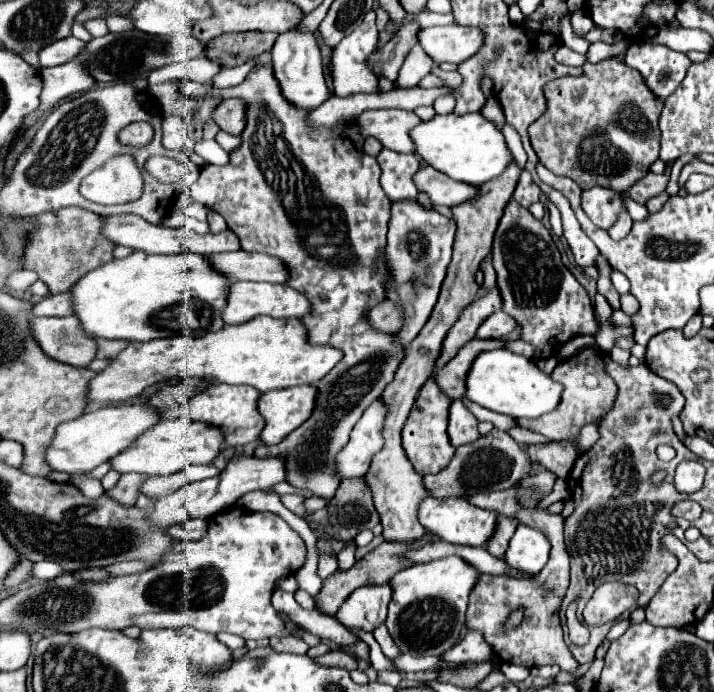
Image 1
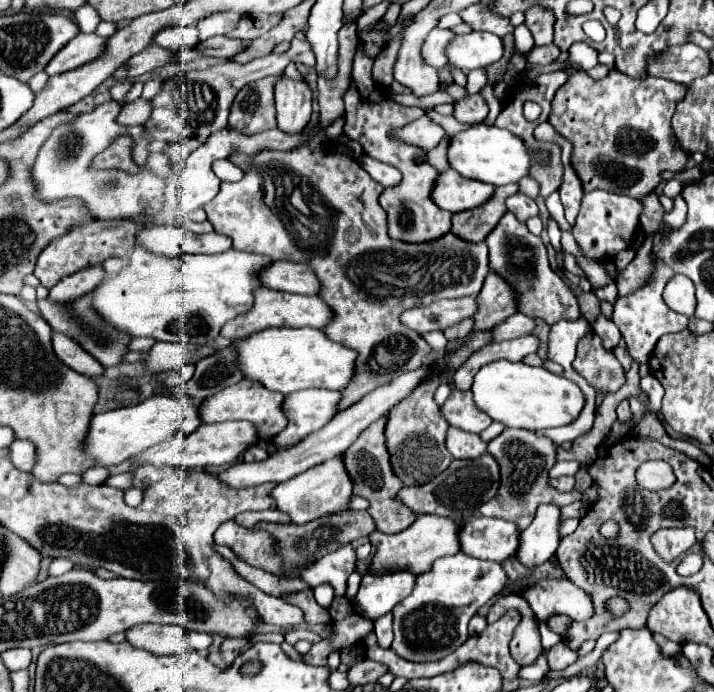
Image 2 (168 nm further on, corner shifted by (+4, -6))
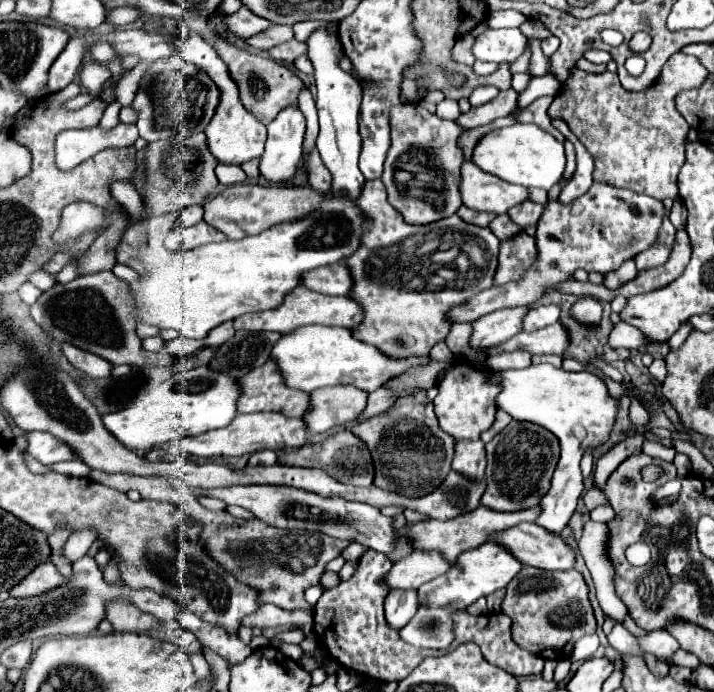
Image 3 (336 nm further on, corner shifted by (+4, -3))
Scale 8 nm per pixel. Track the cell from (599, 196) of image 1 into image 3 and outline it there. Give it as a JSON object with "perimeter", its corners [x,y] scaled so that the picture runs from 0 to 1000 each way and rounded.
{"perimeter":[[[832,263],[818,283],[812,283],[796,298],[787,298],[782,289],[768,292],[751,332],[751,355],[756,367],[751,382],[737,393],[734,405],[720,410],[714,408],[706,413],[689,413],[661,428],[661,434],[633,442],[627,448],[627,462],[633,462],[636,468],[664,465],[672,457],[703,445],[739,442],[745,436],[754,436],[768,413],[801,402],[801,393],[810,387],[821,393],[835,390],[840,396],[857,393],[871,379],[888,373],[894,364],[905,361],[919,347],[927,312],[930,298],[924,289],[838,263]]]}

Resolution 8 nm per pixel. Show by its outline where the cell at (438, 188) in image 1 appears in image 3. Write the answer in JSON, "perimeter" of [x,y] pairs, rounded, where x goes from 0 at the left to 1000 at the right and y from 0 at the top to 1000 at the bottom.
{"perimeter":[[[653,231],[644,243],[644,280],[650,298],[692,309],[706,309],[711,301],[739,286],[739,275],[734,269],[720,269],[689,251],[681,251],[658,231]]]}

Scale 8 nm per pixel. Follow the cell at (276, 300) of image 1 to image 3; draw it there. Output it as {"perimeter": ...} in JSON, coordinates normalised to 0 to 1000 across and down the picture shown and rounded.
{"perimeter":[[[426,413],[412,416],[401,431],[398,439],[392,439],[392,445],[381,445],[375,451],[359,451],[359,454],[342,454],[336,460],[328,462],[328,477],[384,477],[384,480],[409,480],[417,471],[429,471],[429,468],[454,468],[454,471],[482,471],[482,474],[493,474],[499,468],[504,468],[507,462],[507,448],[504,442],[493,434],[493,431],[471,431],[471,428],[454,428],[445,422],[437,422]]]}

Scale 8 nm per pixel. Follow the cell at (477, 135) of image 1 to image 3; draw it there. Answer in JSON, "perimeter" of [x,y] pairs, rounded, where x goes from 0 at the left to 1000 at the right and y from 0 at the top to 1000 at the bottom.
{"perimeter":[[[717,179],[711,185],[683,191],[678,199],[672,199],[661,217],[661,234],[672,246],[692,251],[709,263],[737,272],[751,269],[759,275],[770,275],[790,249],[793,225],[790,208],[782,205],[773,194],[756,188],[751,179]]]}

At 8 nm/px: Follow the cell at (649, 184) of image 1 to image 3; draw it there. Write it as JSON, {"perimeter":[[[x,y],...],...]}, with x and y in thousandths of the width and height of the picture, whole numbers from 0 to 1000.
{"perimeter":[[[930,309],[927,327],[924,327],[924,341],[919,344],[919,353],[913,353],[913,358],[896,364],[896,370],[888,373],[891,384],[896,390],[902,390],[902,387],[916,387],[922,382],[930,382],[938,370],[938,355],[944,350],[944,338],[947,338],[947,329],[936,318],[936,309]]]}

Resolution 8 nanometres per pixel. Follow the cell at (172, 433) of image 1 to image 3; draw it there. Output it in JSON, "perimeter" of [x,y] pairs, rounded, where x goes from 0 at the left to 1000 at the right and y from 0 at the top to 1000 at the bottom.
{"perimeter":[[[361,595],[361,598],[333,598],[325,613],[286,624],[280,630],[263,630],[252,636],[252,647],[263,656],[294,662],[294,659],[339,659],[356,656],[361,650],[389,650],[398,645],[420,645],[431,633],[429,616],[420,604],[401,604],[389,595]]]}

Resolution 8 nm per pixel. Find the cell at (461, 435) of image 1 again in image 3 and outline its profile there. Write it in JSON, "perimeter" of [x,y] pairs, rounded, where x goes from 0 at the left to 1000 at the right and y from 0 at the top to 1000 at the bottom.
{"perimeter":[[[641,636],[633,676],[655,691],[672,694],[681,679],[681,656],[675,636]]]}

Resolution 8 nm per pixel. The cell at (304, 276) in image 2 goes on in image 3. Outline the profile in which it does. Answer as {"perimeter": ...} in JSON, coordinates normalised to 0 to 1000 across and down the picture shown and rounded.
{"perimeter":[[[459,382],[454,387],[426,393],[423,413],[459,428],[487,428],[493,416],[493,399],[482,382]]]}

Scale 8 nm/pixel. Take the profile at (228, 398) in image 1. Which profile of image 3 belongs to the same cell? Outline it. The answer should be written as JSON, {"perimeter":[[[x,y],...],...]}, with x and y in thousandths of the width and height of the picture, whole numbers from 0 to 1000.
{"perimeter":[[[384,523],[356,532],[333,549],[336,572],[331,592],[345,595],[392,595],[398,601],[423,601],[431,590],[431,566],[403,561]]]}

